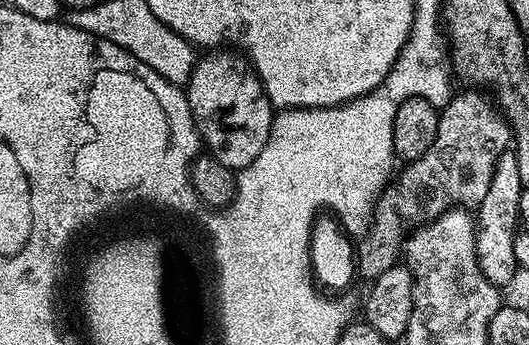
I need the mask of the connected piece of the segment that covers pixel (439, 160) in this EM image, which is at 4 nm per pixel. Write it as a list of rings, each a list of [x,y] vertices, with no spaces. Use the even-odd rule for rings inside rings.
[[[464,91],[453,94],[452,99],[439,112],[438,127],[435,139],[427,151],[412,162],[407,162],[400,175],[399,183],[387,184],[377,196],[373,204],[372,217],[369,227],[357,240],[355,246],[355,270],[357,276],[365,281],[371,281],[381,276],[387,269],[394,267],[399,260],[403,243],[407,233],[417,226],[421,226],[444,212],[451,210],[455,205],[473,208],[479,205],[490,187],[490,180],[494,175],[498,159],[502,153],[509,150],[512,143],[512,127],[503,112],[492,105],[491,101],[478,91]]]

